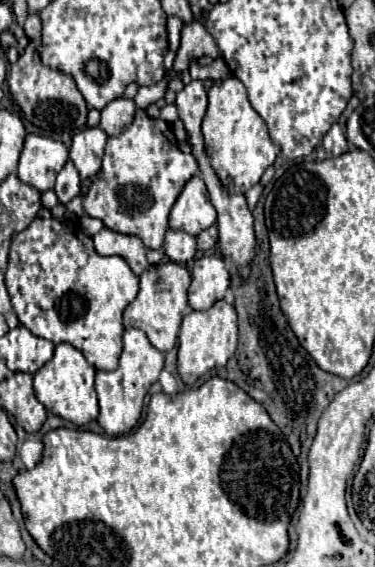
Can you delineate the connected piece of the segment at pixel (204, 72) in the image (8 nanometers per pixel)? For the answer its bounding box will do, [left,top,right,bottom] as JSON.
[189,57,229,81]

